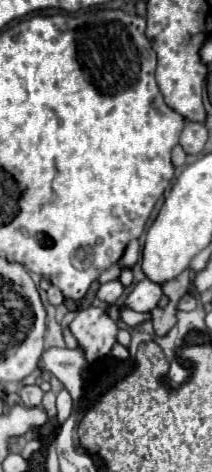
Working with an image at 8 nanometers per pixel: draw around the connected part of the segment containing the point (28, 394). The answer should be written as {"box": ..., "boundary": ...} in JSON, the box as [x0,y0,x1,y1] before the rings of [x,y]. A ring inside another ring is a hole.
{"box":[21,386,43,408],"boundary":[[[25,386],[21,390],[21,398],[25,402],[27,408],[37,408],[41,404],[41,398],[43,398],[43,392],[39,386]]]}

